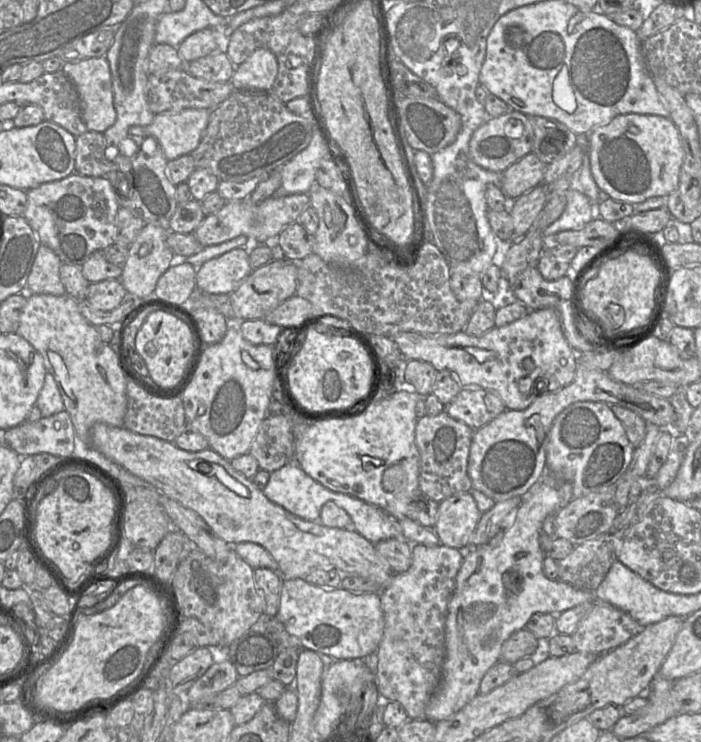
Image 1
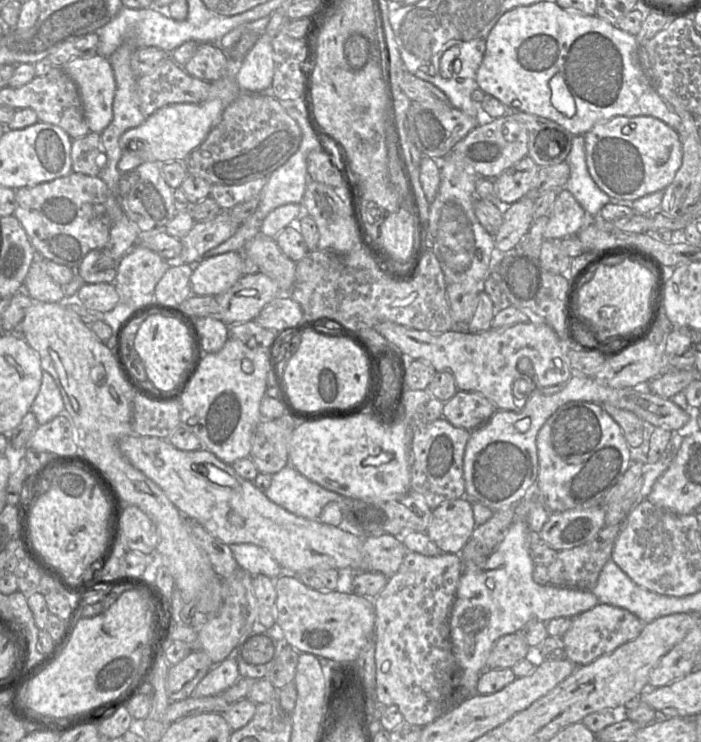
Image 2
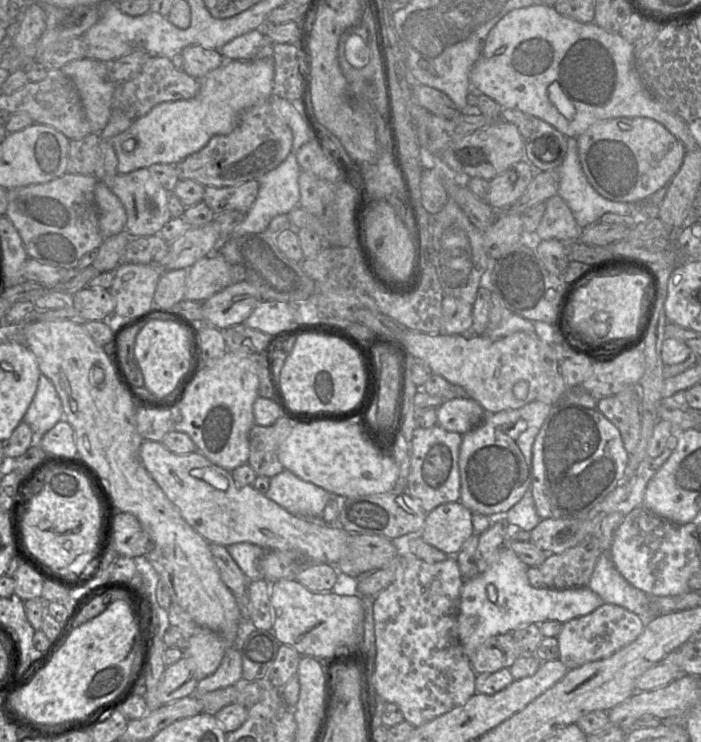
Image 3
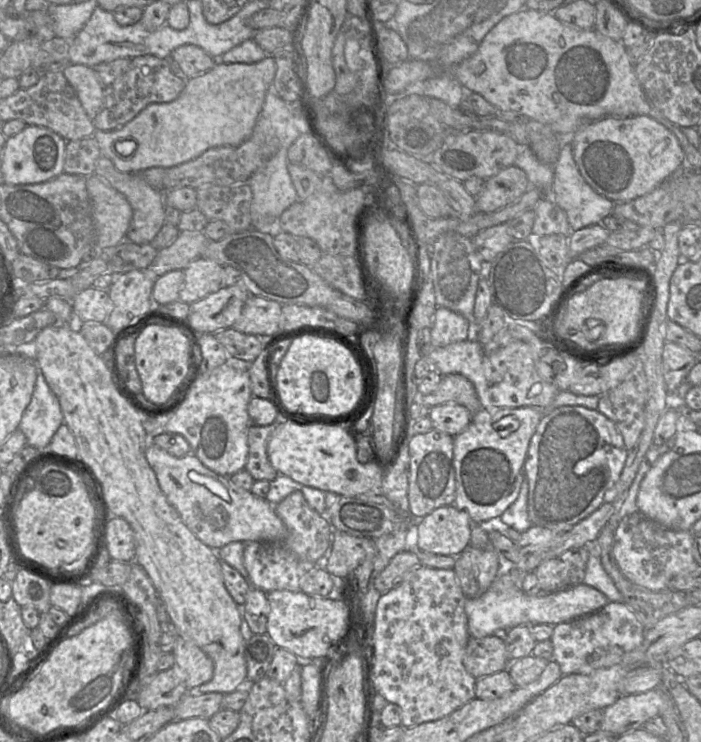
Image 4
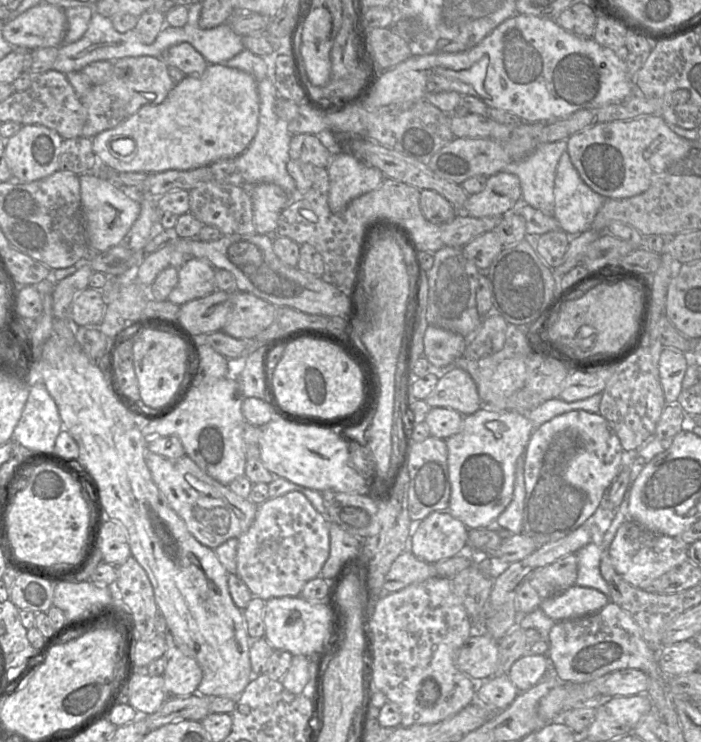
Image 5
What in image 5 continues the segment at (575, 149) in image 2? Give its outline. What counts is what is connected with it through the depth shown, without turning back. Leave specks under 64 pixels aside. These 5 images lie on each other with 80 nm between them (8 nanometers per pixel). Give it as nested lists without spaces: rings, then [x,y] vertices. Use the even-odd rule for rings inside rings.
[[[568,151],[562,153],[554,181],[554,214],[561,230],[578,235],[591,229],[606,198],[593,191],[580,177]]]

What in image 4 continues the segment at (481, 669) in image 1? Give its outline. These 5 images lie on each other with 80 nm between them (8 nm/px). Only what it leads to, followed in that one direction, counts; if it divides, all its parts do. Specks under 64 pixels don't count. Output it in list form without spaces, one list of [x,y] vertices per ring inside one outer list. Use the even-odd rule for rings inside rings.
[[[500,573],[484,594],[477,598],[466,598],[465,613],[470,638],[483,638],[502,634],[519,625],[555,626],[592,614],[608,602],[608,598],[602,592],[583,583],[556,592],[528,595],[522,590],[520,584],[512,581],[510,575]]]

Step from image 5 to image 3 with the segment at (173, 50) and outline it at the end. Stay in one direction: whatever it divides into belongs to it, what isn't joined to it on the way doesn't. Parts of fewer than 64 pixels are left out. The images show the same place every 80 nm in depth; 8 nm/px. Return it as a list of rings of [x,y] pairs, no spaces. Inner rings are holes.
[[[189,45],[182,49],[183,71],[200,80],[223,64],[224,57],[218,50],[205,49],[200,45]]]

